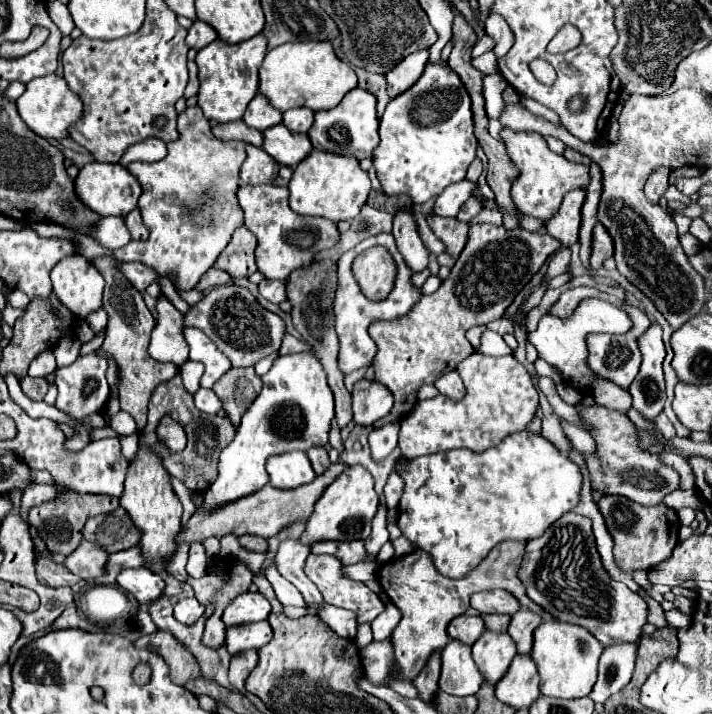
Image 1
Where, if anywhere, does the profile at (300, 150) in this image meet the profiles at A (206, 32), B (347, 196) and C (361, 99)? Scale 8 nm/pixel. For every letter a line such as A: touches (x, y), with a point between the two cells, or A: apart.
A: apart
B: touches (302, 159)
C: touches (310, 140)

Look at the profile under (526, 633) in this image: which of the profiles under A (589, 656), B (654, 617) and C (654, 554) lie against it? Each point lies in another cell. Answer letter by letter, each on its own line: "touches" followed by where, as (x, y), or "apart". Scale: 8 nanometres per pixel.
A: touches (532, 637)
B: apart
C: apart

